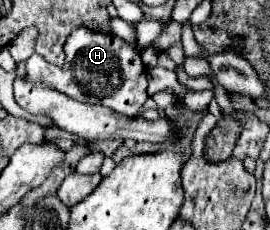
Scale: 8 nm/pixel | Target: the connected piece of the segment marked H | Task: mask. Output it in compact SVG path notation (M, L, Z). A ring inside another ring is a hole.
M77 28L67 38L65 54L65 66L61 68L45 62L39 54L33 54L25 62L27 72L23 78L31 80L33 84L47 84L49 88L55 88L57 92L79 102L113 108L127 118L139 116L139 110L147 100L147 68L133 44L115 34L101 34L91 32L89 28Z

